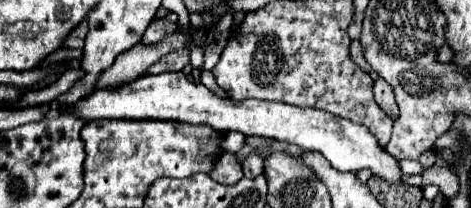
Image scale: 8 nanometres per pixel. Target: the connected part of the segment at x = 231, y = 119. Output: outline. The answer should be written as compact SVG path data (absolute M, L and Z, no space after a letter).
M161 73L161 75L145 75L133 83L127 83L119 89L97 89L87 99L81 99L73 111L85 119L161 119L161 121L183 121L193 125L207 125L215 131L239 131L243 135L267 137L275 141L285 141L299 145L305 151L321 153L337 171L351 171L357 173L361 169L371 169L373 175L399 183L401 169L397 159L393 159L385 149L381 149L375 137L353 121L329 115L327 111L319 109L301 109L295 105L279 103L279 101L231 101L221 99L211 93L205 85L193 83L185 77L185 73Z

